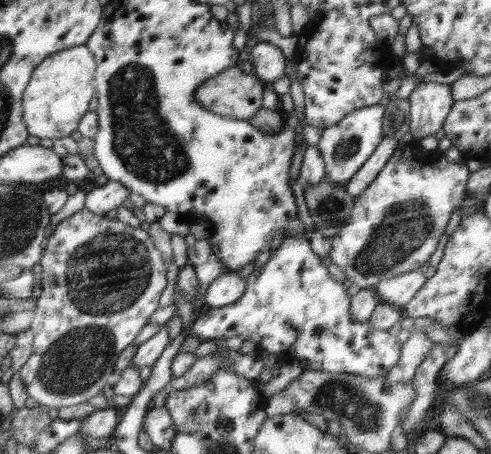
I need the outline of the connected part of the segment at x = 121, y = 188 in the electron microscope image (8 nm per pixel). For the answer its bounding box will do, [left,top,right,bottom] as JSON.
[86,180,132,215]

